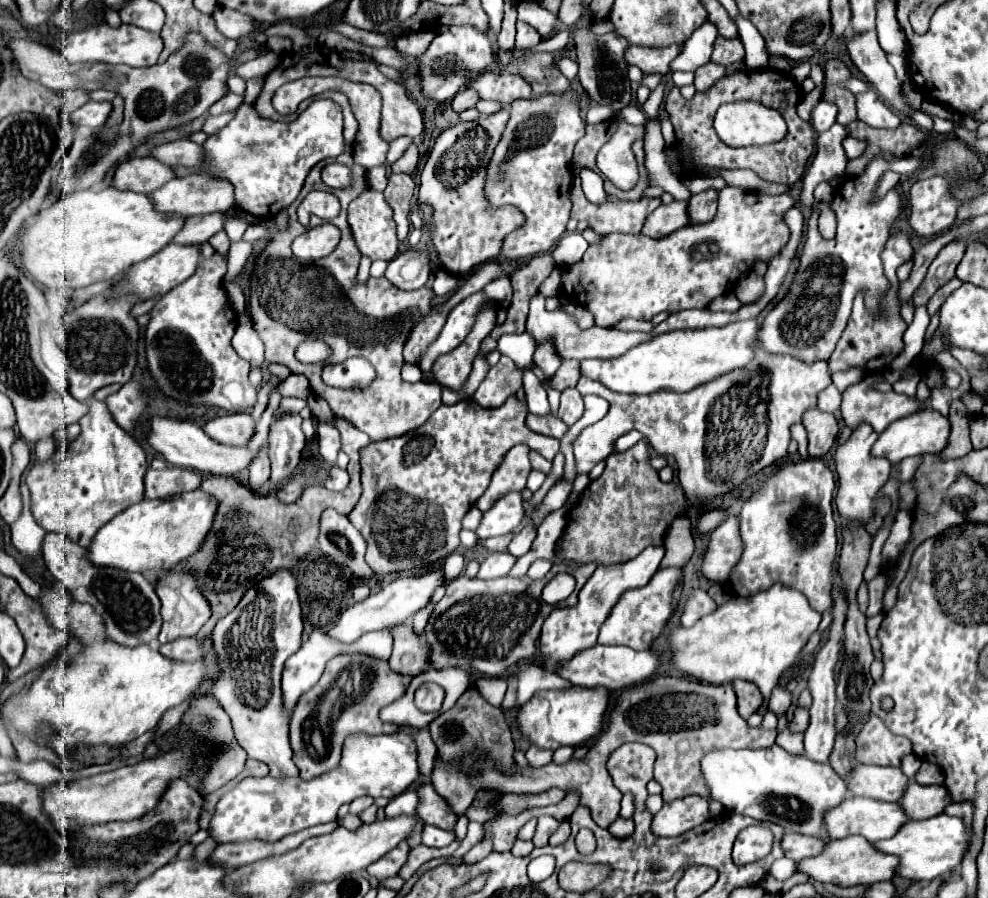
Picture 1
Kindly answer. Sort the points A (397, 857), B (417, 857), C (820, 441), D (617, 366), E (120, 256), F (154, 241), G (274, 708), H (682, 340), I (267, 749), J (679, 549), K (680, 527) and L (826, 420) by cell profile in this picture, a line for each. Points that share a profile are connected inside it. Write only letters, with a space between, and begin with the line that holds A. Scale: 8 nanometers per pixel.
A
B
C L
D H
E F
G I
J K

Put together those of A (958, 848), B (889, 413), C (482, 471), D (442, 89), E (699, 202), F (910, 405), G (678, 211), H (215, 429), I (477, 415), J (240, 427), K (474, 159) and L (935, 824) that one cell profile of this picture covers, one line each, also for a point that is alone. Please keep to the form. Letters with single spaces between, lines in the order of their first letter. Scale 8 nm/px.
A L
B F
C I
D
E
G
H J
K

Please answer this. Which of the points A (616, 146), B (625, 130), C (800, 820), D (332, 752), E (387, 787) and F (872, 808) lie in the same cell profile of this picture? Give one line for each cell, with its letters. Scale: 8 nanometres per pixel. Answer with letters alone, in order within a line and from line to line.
A B
C
D
E
F

